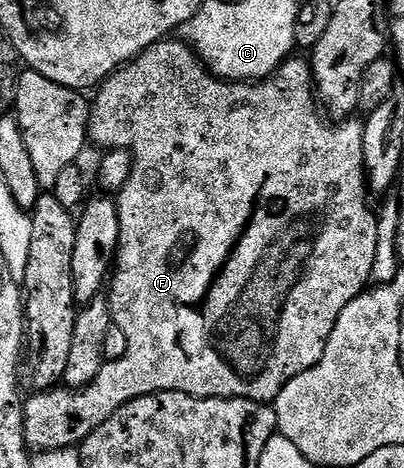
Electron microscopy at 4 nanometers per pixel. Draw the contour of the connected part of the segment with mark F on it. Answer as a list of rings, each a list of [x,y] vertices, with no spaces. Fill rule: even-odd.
[[[163,39],[156,42],[152,47],[145,49],[133,63],[123,65],[121,69],[117,69],[107,81],[104,81],[101,85],[97,86],[93,96],[94,95],[94,101],[92,97],[92,104],[90,105],[90,123],[88,126],[89,140],[93,142],[93,144],[95,141],[100,147],[99,150],[102,151],[127,149],[134,160],[132,167],[130,168],[128,179],[120,186],[116,193],[118,214],[120,215],[120,237],[118,239],[118,251],[112,266],[112,284],[108,289],[110,315],[113,324],[118,325],[120,331],[124,331],[124,336],[128,339],[128,351],[124,351],[124,355],[120,359],[107,361],[106,364],[103,365],[100,375],[96,375],[96,379],[92,379],[92,383],[88,383],[84,389],[55,387],[35,392],[33,394],[35,397],[27,396],[25,398],[22,414],[24,415],[24,427],[26,428],[26,443],[27,446],[34,451],[69,449],[71,447],[81,446],[86,437],[92,435],[92,431],[96,431],[96,427],[100,427],[100,423],[104,423],[112,415],[116,415],[116,411],[120,411],[120,407],[124,407],[129,401],[135,401],[144,395],[152,395],[153,393],[183,393],[189,397],[246,397],[250,401],[273,403],[280,395],[280,391],[297,373],[308,371],[322,358],[324,355],[324,347],[328,343],[328,339],[336,327],[336,319],[340,319],[340,311],[344,311],[344,307],[348,307],[348,303],[352,303],[352,299],[359,297],[367,286],[371,284],[370,275],[372,273],[372,259],[376,255],[378,213],[376,212],[376,209],[373,209],[373,207],[370,206],[372,197],[368,192],[366,168],[364,167],[363,122],[361,120],[350,121],[354,119],[342,119],[337,123],[334,123],[338,125],[325,125],[325,123],[322,122],[323,114],[320,112],[320,105],[316,100],[314,74],[310,71],[309,60],[302,58],[301,61],[301,59],[298,58],[298,55],[291,56],[290,60],[285,61],[271,77],[253,83],[244,81],[223,81],[222,78],[215,77],[214,74],[203,65],[202,60],[198,58],[198,54],[195,53],[185,41],[181,39]]]

